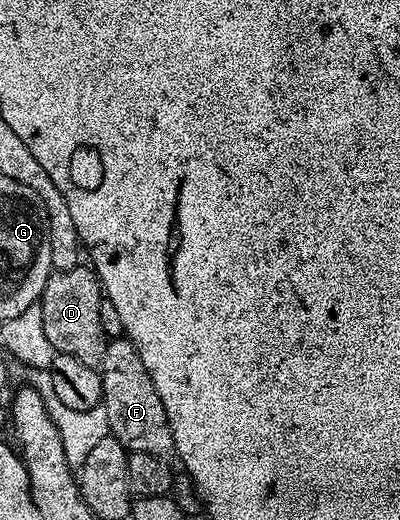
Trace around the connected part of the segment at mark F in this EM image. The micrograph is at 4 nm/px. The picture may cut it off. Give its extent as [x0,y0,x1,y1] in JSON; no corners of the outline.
[99,337,174,460]

